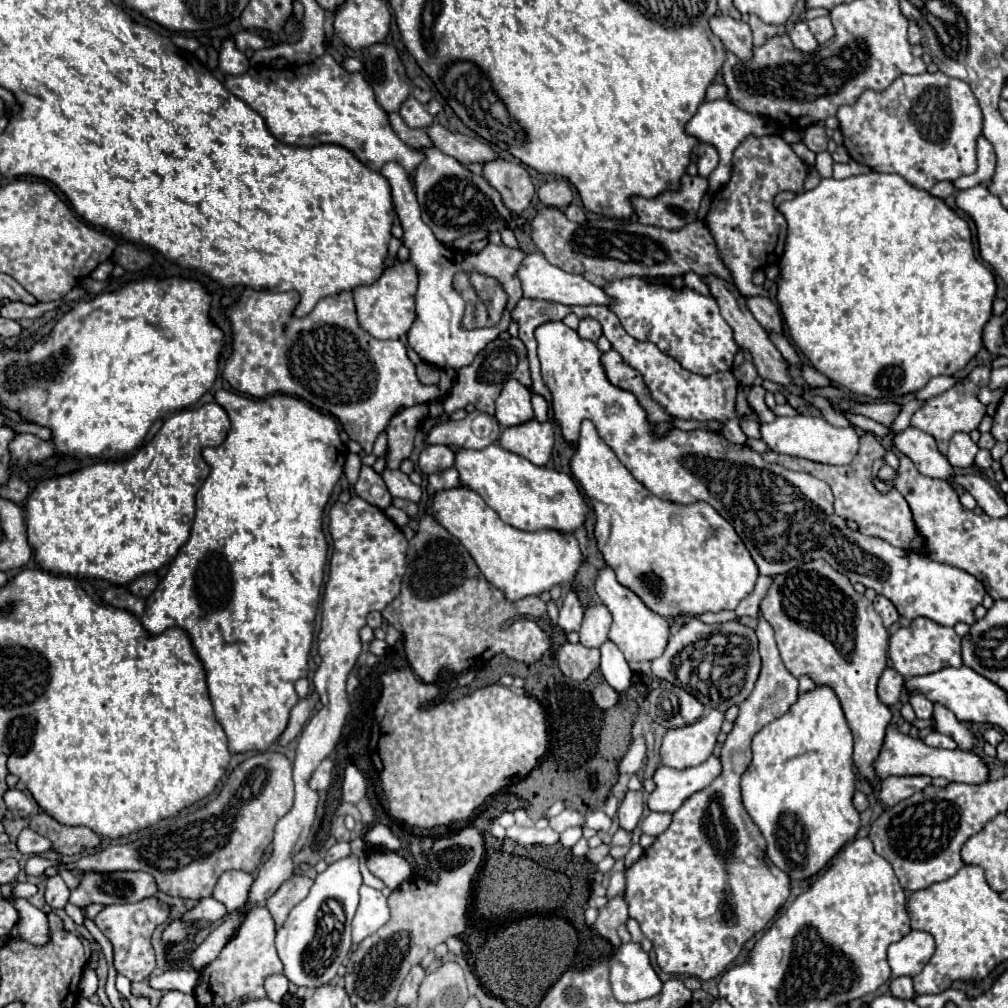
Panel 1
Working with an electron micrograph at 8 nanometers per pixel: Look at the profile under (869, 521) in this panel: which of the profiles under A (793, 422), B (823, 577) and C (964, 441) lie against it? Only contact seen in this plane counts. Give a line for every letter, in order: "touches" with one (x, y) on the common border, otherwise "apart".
A: touches (814, 460)
B: apart
C: apart

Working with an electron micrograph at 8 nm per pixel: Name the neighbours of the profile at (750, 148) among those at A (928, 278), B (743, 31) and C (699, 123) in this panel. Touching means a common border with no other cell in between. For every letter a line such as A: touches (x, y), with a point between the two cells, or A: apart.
A: touches (786, 232)
B: apart
C: touches (732, 154)

